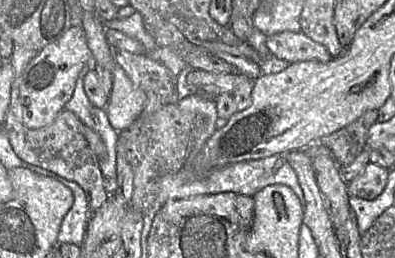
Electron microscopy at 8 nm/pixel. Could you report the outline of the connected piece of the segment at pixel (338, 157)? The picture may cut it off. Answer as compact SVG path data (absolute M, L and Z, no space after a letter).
M377 109L366 111L352 123L320 139L320 145L327 147L339 167L351 163L367 148L369 129L378 120Z

